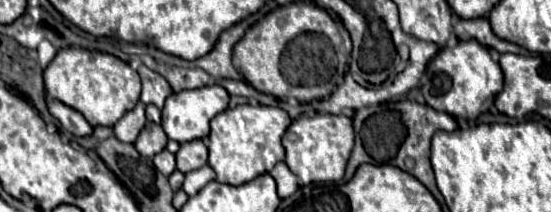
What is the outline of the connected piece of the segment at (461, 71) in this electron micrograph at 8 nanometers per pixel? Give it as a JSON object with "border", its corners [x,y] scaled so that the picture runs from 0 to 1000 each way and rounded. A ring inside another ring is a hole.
{"border":[[[851,184],[833,193],[826,222],[804,222],[779,288],[760,410],[771,486],[789,524],[808,524],[819,552],[862,561],[895,495],[898,448],[913,420],[913,335],[906,297],[891,278],[884,222]]]}

